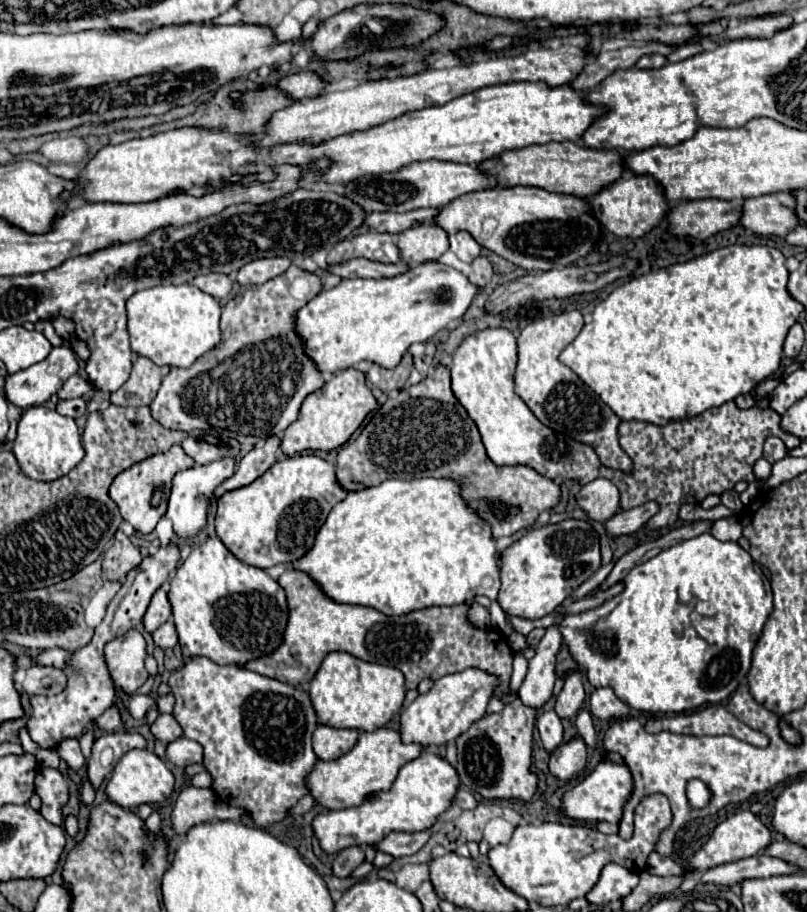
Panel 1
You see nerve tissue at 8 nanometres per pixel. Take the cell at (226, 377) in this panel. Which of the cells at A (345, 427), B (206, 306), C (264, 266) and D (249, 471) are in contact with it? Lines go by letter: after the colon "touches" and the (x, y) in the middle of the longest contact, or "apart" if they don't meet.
A: touches (300, 406)
B: touches (208, 350)
C: touches (267, 280)
D: touches (264, 441)

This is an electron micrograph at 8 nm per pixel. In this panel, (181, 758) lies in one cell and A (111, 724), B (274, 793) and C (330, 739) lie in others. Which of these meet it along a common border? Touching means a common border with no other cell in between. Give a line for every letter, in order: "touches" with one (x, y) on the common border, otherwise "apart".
A: apart
B: touches (199, 744)
C: apart

